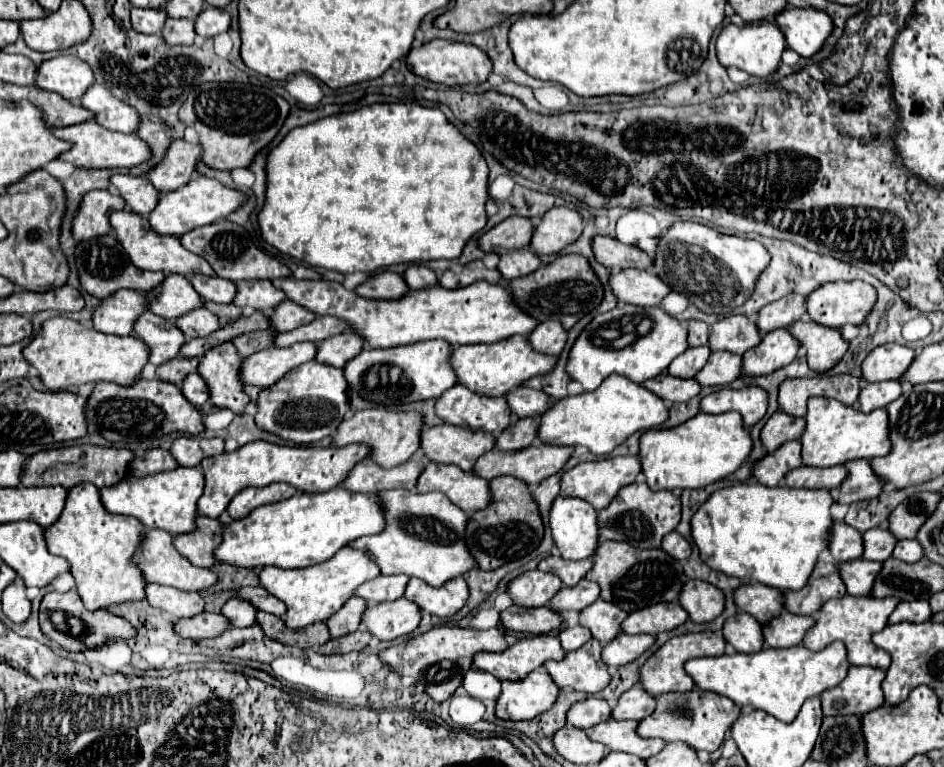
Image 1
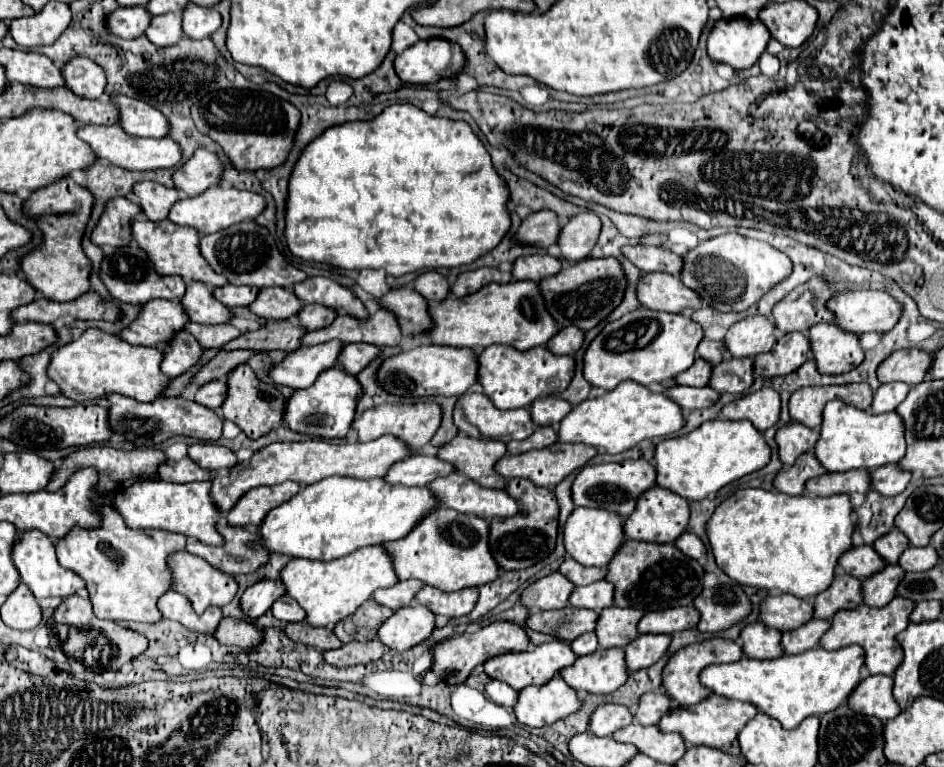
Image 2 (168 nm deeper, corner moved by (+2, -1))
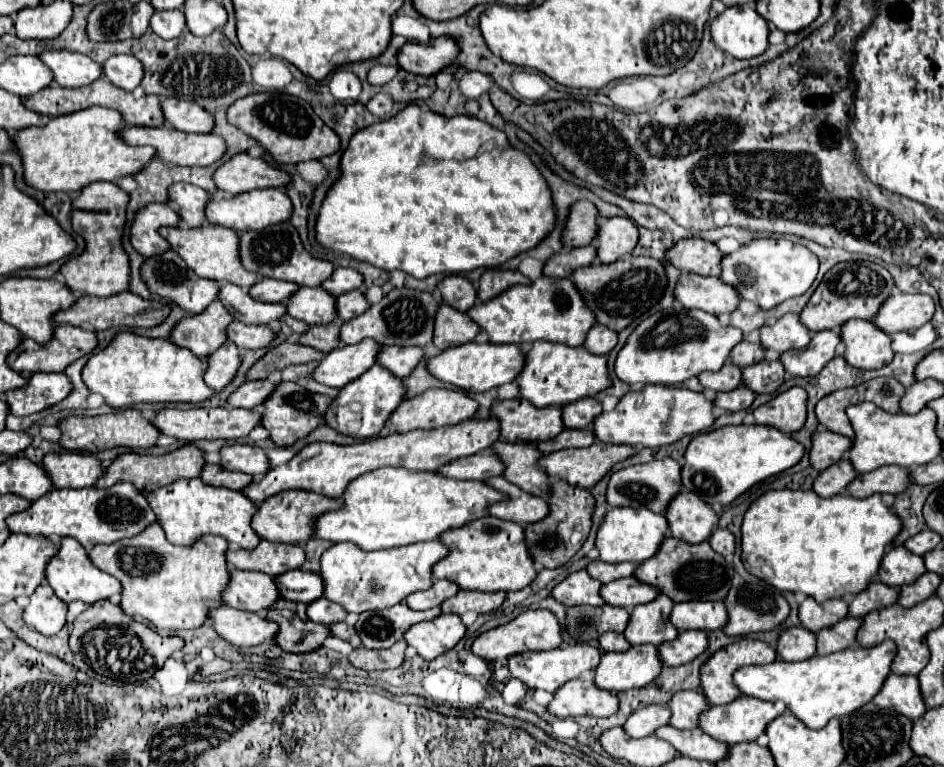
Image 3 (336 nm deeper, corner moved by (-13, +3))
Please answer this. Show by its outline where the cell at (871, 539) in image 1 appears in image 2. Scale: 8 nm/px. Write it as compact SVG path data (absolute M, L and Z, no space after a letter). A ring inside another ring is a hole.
M893 530L889 532L889 536L883 536L881 540L877 540L877 544L873 544L873 548L885 556L885 560L889 560L889 564L897 564L899 556L903 554L903 550L909 546L909 538L901 532L901 530Z

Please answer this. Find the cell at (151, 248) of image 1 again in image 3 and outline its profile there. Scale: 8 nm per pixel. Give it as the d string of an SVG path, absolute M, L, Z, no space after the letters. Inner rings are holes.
M206 224L204 228L172 228L172 226L166 226L166 228L160 228L160 236L164 240L168 240L170 248L174 252L178 252L180 258L188 264L188 268L192 268L202 278L212 278L220 284L230 282L230 284L236 284L236 286L242 286L242 288L250 288L258 280L256 274L246 272L242 268L238 254L236 254L238 234L230 228L212 226L212 224Z

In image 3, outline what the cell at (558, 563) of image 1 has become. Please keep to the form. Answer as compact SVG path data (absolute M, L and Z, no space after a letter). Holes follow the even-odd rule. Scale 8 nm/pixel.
M592 560L588 566L586 566L586 572L600 580L602 584L604 582L612 582L612 580L618 580L618 578L626 578L626 576L632 576L634 568L638 564L630 564L630 562L620 562L620 564L608 564L608 562L602 562L602 560Z

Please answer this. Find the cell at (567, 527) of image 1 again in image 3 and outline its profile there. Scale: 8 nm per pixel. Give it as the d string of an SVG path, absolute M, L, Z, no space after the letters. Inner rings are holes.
M610 508L596 532L596 550L604 562L642 562L654 556L662 538L668 536L668 522L662 514L654 514L648 508Z

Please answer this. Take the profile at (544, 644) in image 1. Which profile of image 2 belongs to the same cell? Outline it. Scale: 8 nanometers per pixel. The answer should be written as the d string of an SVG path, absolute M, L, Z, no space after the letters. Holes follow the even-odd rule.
M553 640L553 642L547 642L547 644L539 644L533 650L525 650L525 652L517 652L517 654L501 654L501 656L495 656L495 658L487 660L483 666L485 666L485 674L489 678L507 682L515 690L523 690L523 688L527 688L531 684L535 684L535 686L547 684L553 676L557 676L563 668L571 666L575 660L577 660L577 656L573 654L573 650L571 650L571 646L567 642Z

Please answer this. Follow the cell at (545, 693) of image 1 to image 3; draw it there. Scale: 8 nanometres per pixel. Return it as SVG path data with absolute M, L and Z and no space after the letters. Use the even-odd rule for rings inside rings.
M570 680L560 686L548 704L548 714L558 718L576 716L612 716L618 710L616 694L596 688L594 682Z

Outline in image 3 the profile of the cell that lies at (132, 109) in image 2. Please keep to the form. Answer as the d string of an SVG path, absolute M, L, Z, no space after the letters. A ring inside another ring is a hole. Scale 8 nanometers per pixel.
M162 98L162 112L166 124L180 132L208 134L214 126L214 116L196 102L180 102L176 98Z

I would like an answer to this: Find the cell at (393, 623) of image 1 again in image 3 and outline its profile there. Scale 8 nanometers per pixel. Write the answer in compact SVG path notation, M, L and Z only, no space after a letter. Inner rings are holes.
M440 614L436 620L414 624L408 628L404 638L410 646L416 648L422 658L432 660L438 654L454 648L462 640L464 632L466 628L456 614Z

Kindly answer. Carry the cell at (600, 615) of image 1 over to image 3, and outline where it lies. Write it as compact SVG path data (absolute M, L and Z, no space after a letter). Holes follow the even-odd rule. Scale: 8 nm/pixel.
M660 594L652 604L640 604L632 608L628 628L624 630L624 638L630 644L662 644L674 640L678 630L670 624L668 616L674 602Z

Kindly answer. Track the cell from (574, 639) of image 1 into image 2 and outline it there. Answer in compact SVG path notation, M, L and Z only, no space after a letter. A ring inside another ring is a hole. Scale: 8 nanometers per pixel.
M587 632L585 636L579 636L577 640L571 642L571 648L573 648L573 652L577 652L577 656L585 656L585 654L595 652L599 648L595 632Z

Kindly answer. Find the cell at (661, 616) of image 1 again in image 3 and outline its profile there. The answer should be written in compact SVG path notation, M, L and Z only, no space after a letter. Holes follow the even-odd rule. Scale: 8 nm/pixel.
M680 602L674 604L670 620L680 632L716 630L726 624L728 614L722 602Z

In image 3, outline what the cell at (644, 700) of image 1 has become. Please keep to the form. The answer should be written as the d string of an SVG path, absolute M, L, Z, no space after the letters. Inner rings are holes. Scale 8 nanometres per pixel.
M700 690L676 692L676 696L672 696L672 700L668 702L668 708L672 712L670 726L674 726L674 728L696 728L698 716L706 706L708 706L708 702Z

